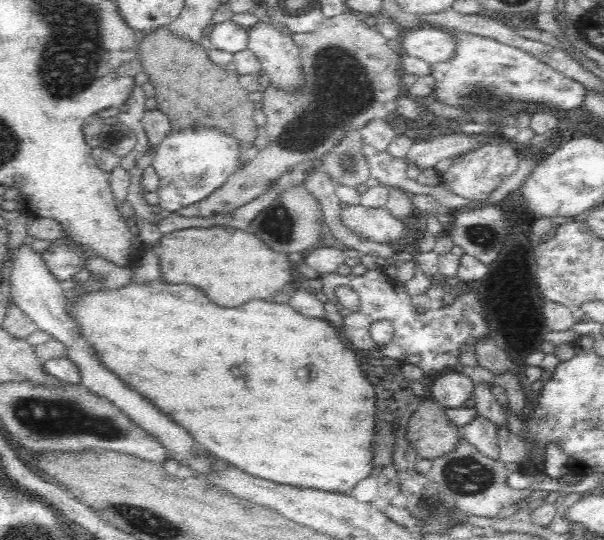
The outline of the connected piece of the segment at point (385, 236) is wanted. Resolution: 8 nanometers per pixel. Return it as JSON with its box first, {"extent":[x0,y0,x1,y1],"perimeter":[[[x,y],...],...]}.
{"extent":[339,203,409,244],"perimeter":[[[360,203],[341,208],[339,219],[352,234],[377,244],[403,242],[402,236],[409,227],[404,220],[392,216],[385,206],[366,208]]]}

